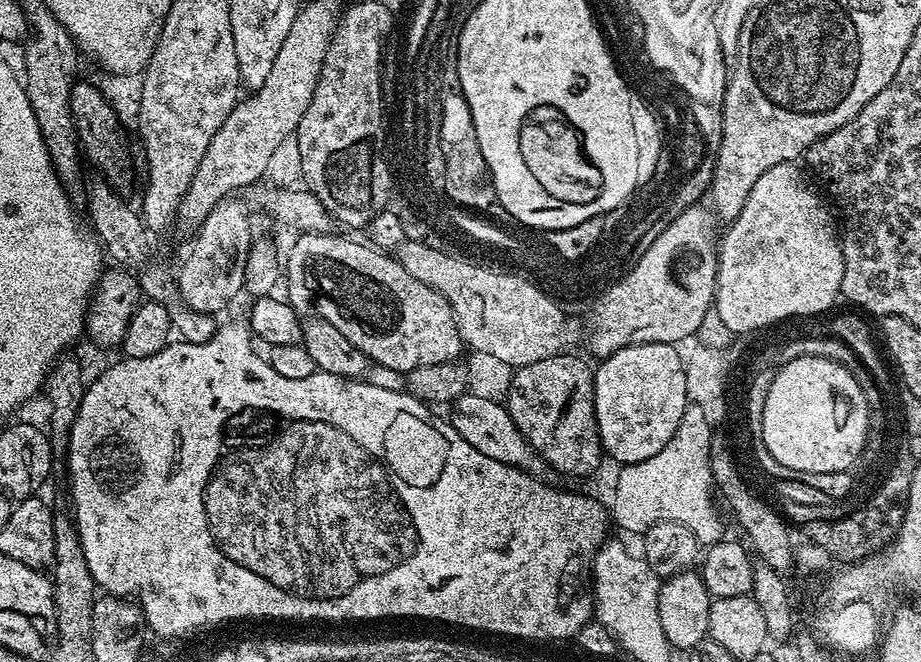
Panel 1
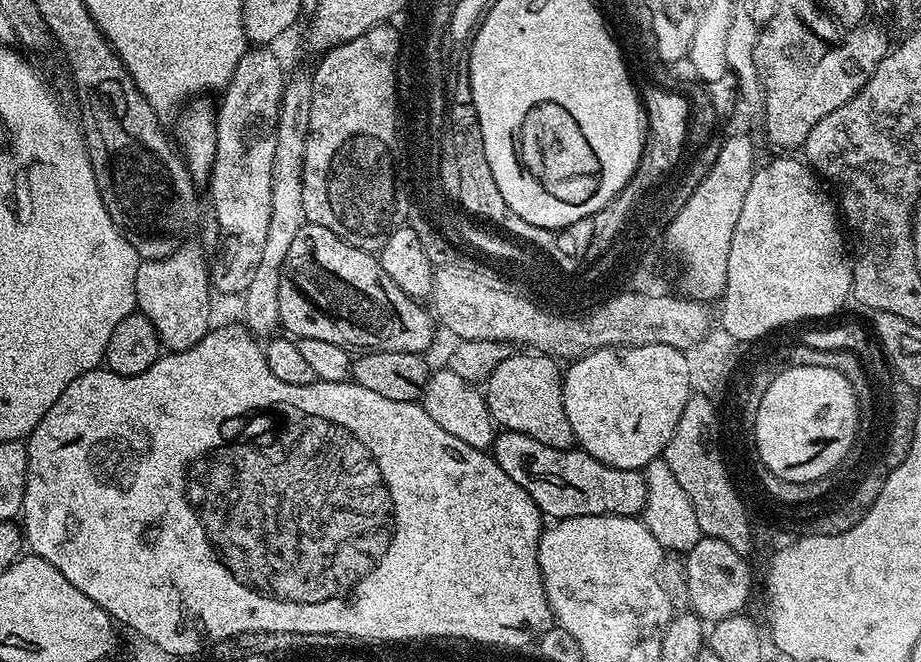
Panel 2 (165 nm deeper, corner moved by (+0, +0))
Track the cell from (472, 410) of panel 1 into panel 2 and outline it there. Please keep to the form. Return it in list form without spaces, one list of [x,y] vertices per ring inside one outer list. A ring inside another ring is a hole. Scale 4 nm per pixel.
[[[517,432],[495,433],[495,440],[490,447],[490,455],[496,459],[498,466],[526,490],[530,498],[541,510],[545,517],[552,516],[553,521],[579,516],[634,516],[639,517],[646,506],[646,482],[643,471],[635,468],[615,468],[609,464],[598,462],[589,452],[571,448],[555,448],[538,442],[538,438],[530,438],[530,434]]]

